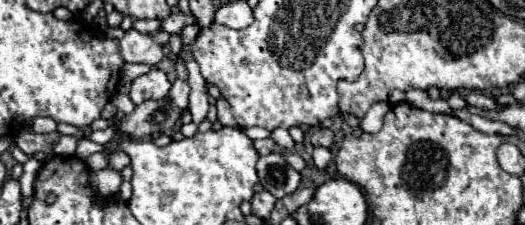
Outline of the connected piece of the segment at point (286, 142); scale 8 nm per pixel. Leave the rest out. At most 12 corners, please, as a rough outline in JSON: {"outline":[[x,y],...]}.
{"outline":[[273,129],[271,137],[281,149],[293,149],[287,129]]}

